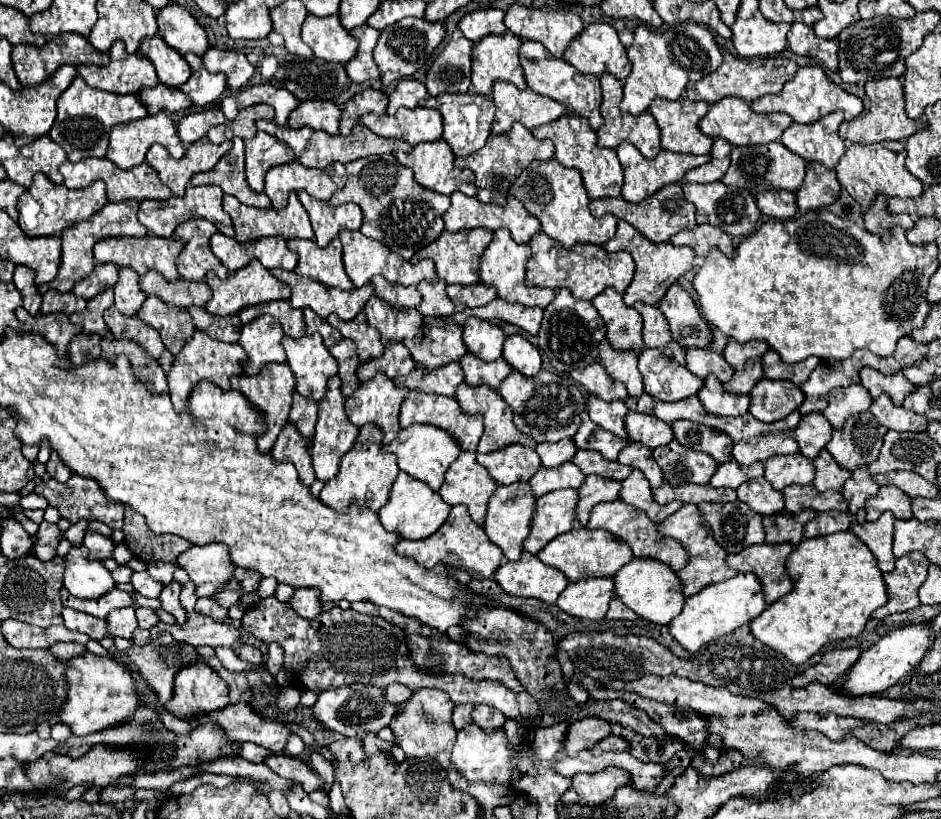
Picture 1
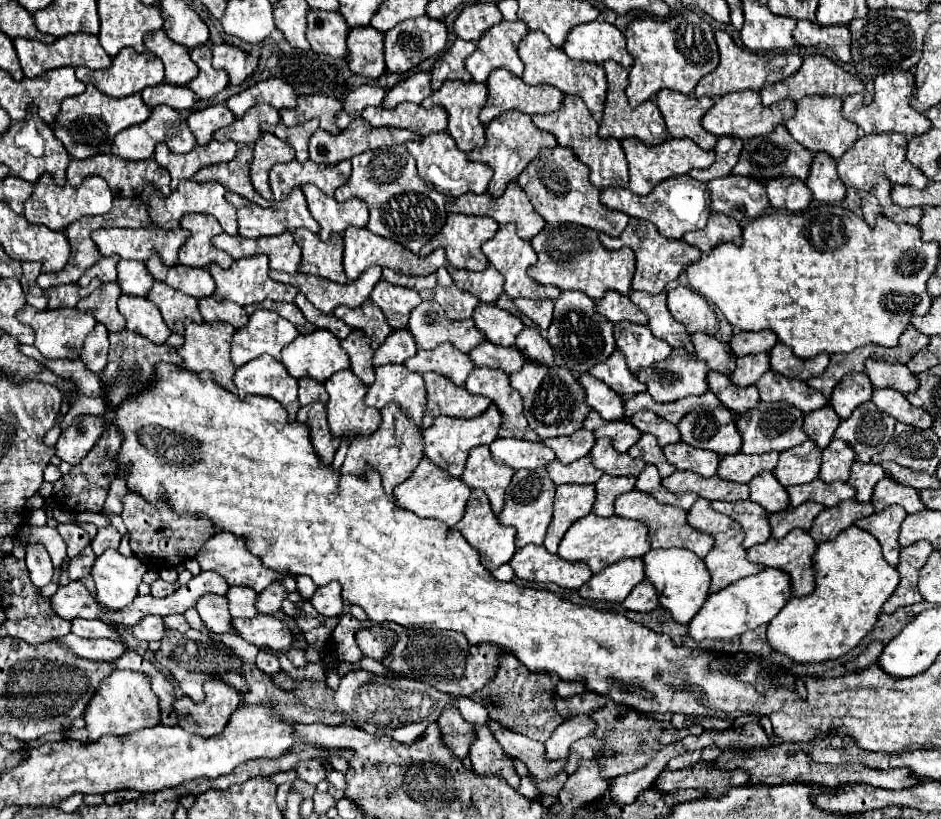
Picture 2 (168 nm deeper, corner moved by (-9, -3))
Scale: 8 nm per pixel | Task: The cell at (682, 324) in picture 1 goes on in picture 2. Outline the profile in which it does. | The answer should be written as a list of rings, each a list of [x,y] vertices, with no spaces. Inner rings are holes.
[[[676,286],[668,290],[668,308],[672,316],[682,322],[688,334],[704,332],[708,336],[716,336],[718,332],[718,316],[714,308],[706,302],[704,296],[696,294],[686,286]]]

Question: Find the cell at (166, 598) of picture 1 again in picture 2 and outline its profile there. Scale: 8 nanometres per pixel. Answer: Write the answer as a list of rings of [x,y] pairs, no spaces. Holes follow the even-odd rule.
[[[206,594],[196,602],[196,612],[210,632],[230,632],[230,612],[224,596]]]

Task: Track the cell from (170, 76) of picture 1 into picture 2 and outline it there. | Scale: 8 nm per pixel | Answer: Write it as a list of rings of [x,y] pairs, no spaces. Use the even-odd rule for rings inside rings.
[[[164,30],[150,32],[144,40],[146,48],[158,56],[166,68],[166,82],[168,84],[180,84],[186,86],[198,76],[198,66],[190,60],[188,48],[172,42]]]

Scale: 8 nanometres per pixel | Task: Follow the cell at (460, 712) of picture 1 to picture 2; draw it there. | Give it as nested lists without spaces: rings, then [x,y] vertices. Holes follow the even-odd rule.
[[[474,726],[474,742],[470,750],[472,768],[484,776],[498,776],[506,780],[512,788],[518,788],[520,776],[514,770],[514,764],[504,754],[504,750],[494,740],[488,726]]]

